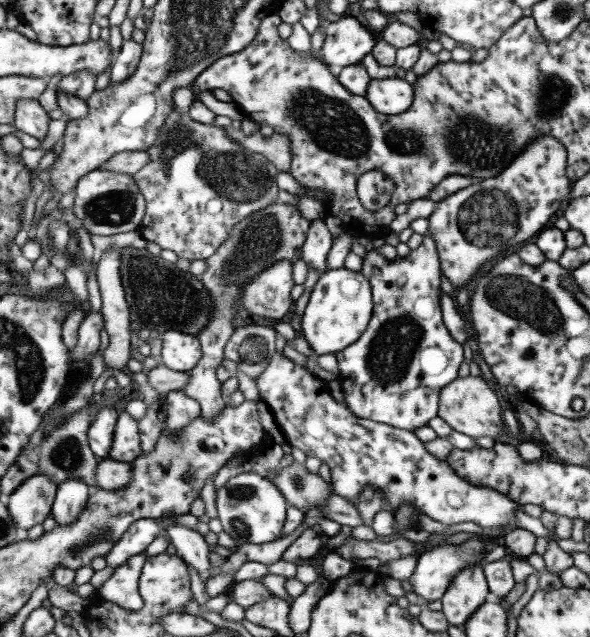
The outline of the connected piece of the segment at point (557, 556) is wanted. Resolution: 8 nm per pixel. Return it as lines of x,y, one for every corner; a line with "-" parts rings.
543,511
543,513
539,515
539,523
541,523
547,531
553,531
553,539
547,539
547,551
543,553
543,563
545,563
545,573
547,573
547,575
555,575
555,577
559,577
565,569
573,567
571,555
565,555
565,553
557,547
557,537
555,537
557,519
559,519
559,515
549,513
549,511

